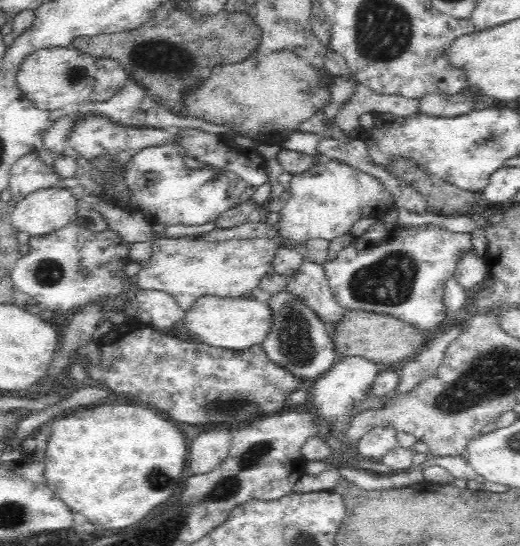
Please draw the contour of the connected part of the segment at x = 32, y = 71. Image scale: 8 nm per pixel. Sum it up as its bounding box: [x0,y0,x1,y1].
[16,47,96,111]

